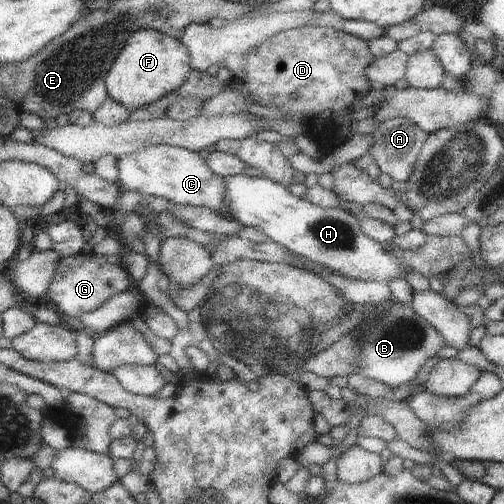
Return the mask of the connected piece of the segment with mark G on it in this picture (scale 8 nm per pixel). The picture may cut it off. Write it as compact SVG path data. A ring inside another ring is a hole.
M80 252L74 256L63 257L58 263L54 278L49 284L46 295L50 302L56 304L56 308L58 308L57 312L62 317L65 315L66 317L70 316L70 318L79 318L80 315L92 312L101 307L102 304L108 302L109 299L112 299L119 292L126 291L128 287L134 287L134 284L135 280L130 278L130 274L128 274L122 262L115 264L114 260L105 260L102 256L88 257Z

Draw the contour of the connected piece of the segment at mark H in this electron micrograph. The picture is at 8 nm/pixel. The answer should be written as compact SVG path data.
M228 175L225 181L225 209L244 227L264 232L268 239L291 253L345 277L361 281L405 278L412 270L404 269L390 252L364 232L358 218L342 207L322 208L288 192L285 185L272 179L249 175Z

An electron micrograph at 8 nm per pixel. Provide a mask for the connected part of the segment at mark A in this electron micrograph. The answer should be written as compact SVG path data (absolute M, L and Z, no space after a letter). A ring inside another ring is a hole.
M396 117L379 123L371 135L373 144L369 152L374 156L379 170L390 175L394 181L402 184L408 182L429 133L419 129L410 119Z

